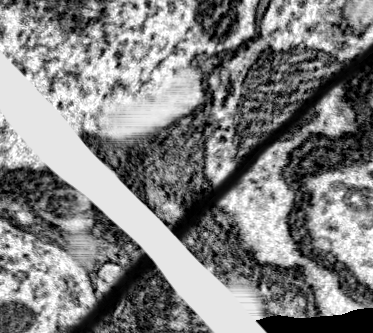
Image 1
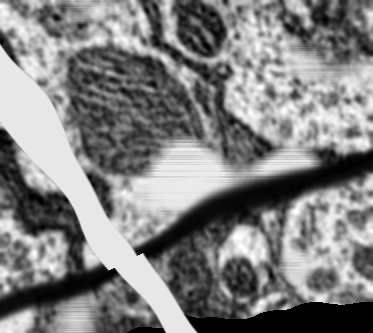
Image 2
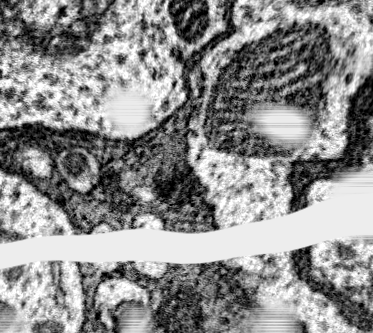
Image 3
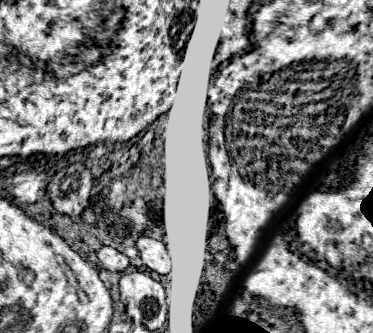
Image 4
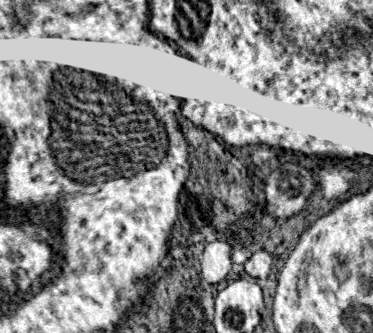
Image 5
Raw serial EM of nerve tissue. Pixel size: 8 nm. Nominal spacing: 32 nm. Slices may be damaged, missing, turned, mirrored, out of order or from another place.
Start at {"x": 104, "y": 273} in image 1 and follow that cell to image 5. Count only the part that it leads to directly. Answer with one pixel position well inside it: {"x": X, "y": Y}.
{"x": 259, "y": 266}

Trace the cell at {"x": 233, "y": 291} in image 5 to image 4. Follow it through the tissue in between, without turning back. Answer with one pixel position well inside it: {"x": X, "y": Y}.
{"x": 145, "y": 298}

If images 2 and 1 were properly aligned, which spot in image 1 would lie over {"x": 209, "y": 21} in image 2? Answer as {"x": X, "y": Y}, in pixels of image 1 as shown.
{"x": 209, "y": 8}

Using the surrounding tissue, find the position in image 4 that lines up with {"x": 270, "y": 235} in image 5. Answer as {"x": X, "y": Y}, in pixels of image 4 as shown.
{"x": 90, "y": 232}

